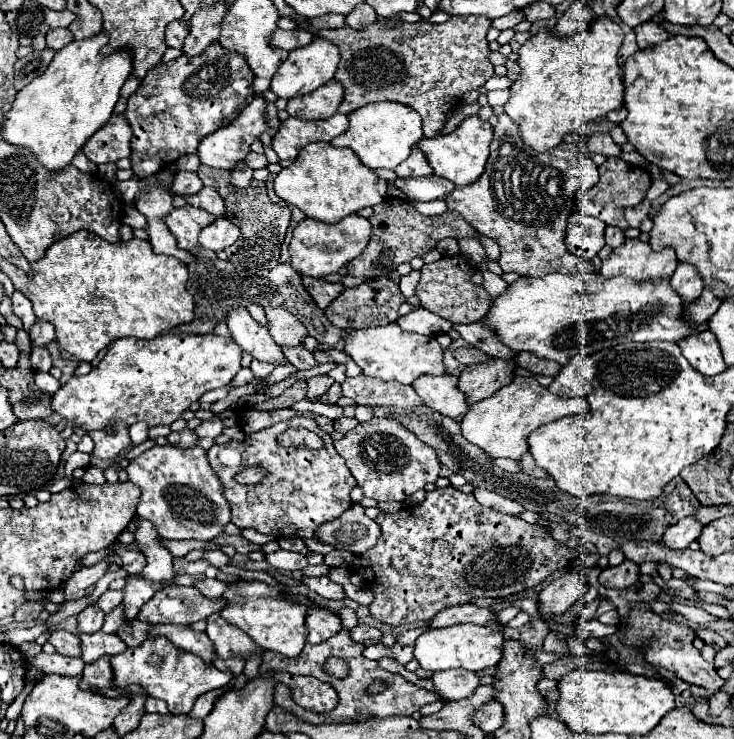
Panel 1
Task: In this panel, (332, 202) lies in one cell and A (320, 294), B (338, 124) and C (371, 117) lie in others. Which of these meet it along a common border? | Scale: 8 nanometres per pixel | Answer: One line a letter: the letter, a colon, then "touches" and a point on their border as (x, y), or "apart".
A: apart
B: touches (309, 143)
C: touches (354, 153)

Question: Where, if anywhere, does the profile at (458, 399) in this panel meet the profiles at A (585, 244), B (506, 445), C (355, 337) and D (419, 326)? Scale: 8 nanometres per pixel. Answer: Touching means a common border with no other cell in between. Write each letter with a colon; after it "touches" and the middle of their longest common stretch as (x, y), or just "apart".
A: apart
B: touches (465, 413)
C: touches (427, 373)
D: apart

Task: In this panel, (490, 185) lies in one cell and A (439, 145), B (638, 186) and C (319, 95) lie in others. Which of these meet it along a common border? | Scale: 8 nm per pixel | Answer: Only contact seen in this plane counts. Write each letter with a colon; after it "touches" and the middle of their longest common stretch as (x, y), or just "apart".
A: touches (486, 160)
B: touches (575, 200)
C: apart

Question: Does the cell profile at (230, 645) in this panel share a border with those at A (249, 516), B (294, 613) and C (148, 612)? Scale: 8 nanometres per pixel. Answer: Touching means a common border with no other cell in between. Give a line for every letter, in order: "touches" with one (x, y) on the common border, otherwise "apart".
A: apart
B: touches (241, 630)
C: touches (212, 613)

